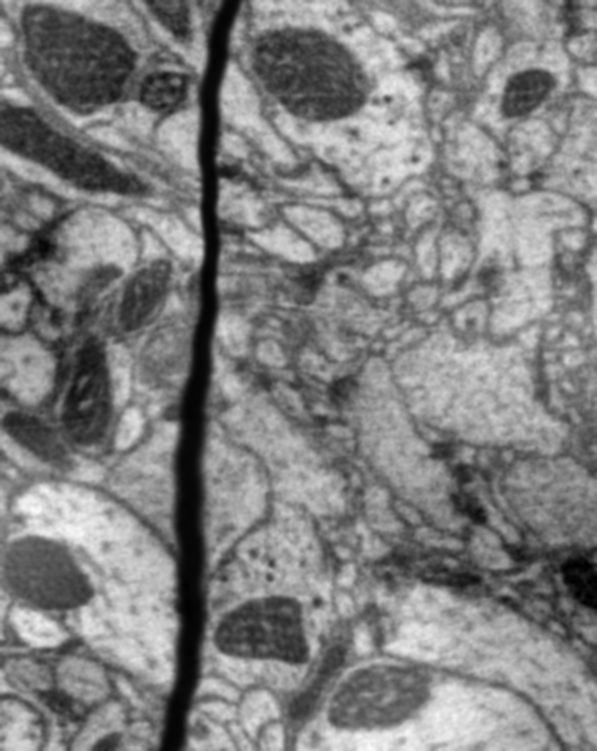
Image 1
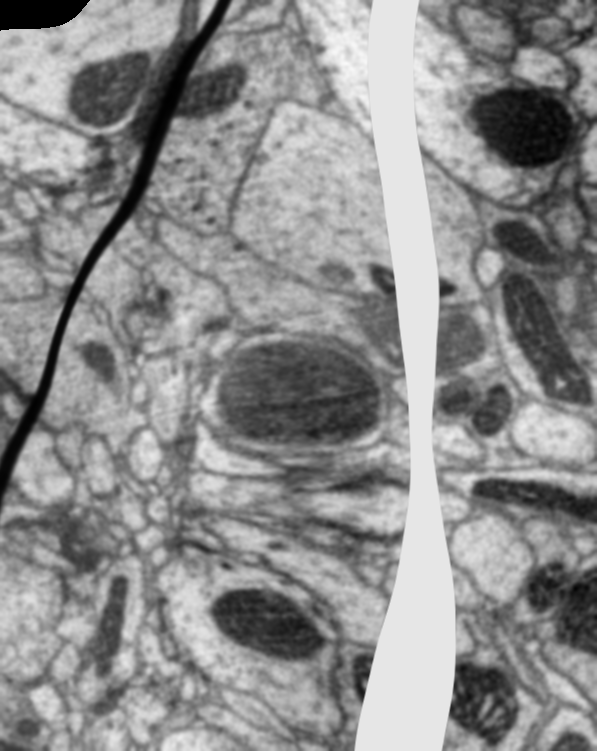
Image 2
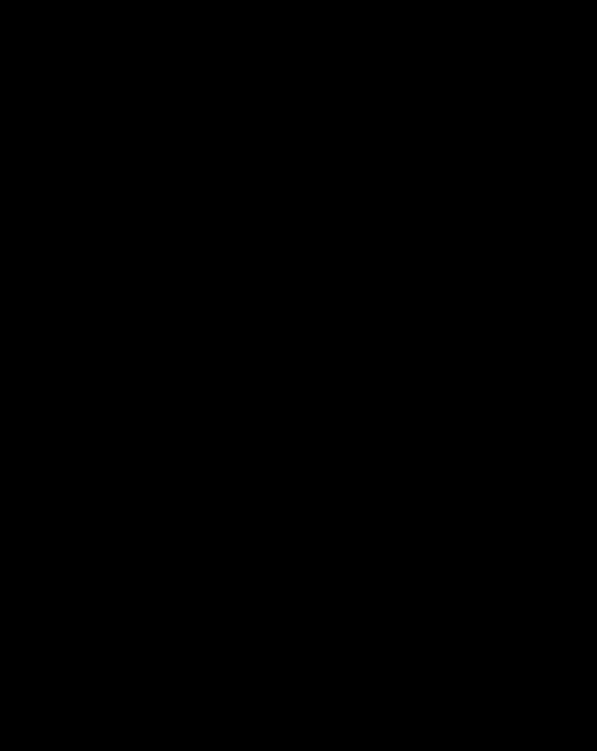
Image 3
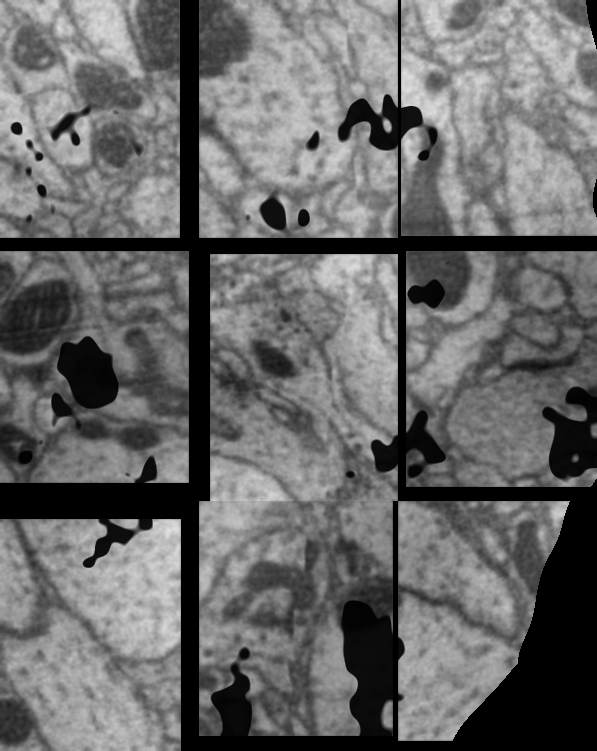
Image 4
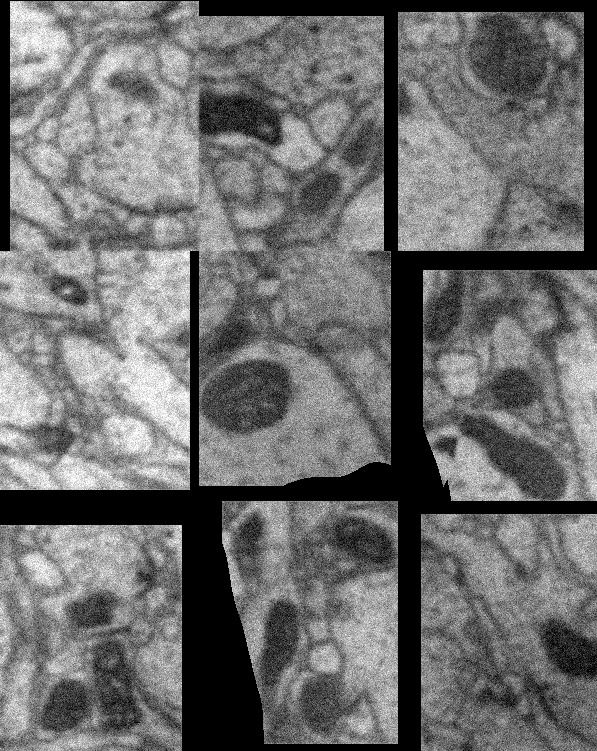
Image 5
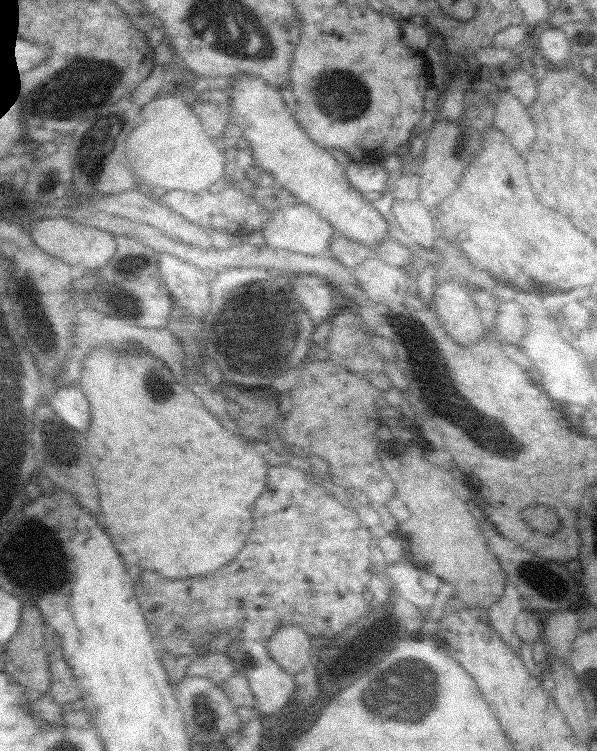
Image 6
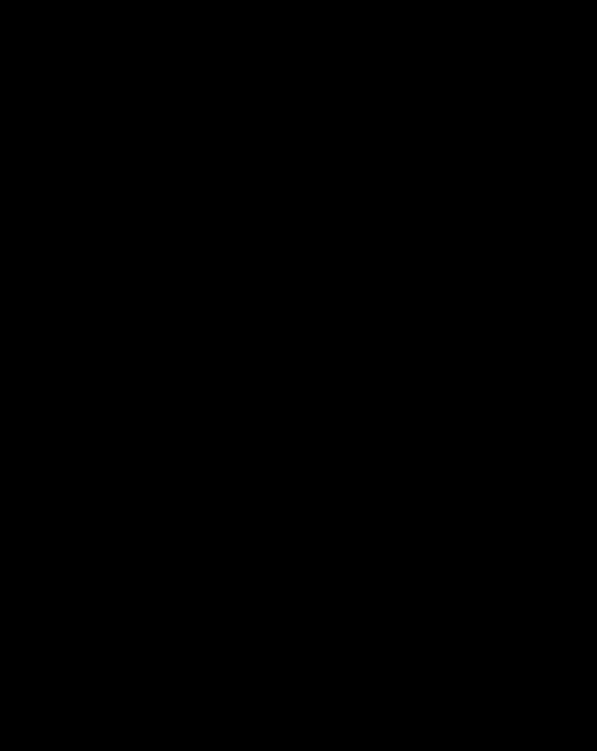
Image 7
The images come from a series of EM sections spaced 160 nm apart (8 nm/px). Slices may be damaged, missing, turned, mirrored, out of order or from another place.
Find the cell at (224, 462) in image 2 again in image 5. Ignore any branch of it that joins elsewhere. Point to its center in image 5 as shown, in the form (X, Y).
(563, 40)

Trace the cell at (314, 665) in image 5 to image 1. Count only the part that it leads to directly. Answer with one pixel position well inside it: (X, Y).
(130, 427)

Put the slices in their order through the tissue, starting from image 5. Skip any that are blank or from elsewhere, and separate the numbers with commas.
5, 6, 2, 1, 4

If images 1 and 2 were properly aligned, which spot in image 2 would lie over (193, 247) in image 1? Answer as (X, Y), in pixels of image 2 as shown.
(464, 444)

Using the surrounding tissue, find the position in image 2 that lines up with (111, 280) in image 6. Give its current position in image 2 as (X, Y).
(492, 404)

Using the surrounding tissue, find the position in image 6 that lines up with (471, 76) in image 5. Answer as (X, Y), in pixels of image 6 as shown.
(225, 356)

